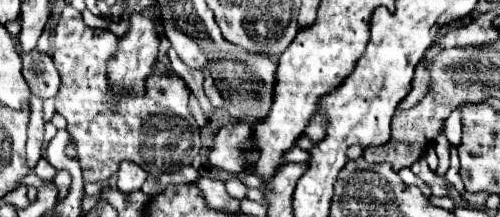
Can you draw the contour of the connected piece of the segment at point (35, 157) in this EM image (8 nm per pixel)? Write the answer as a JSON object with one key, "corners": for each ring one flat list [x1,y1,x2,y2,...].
{"corners":[[33,95,31,97,31,121,29,121,29,139,27,139,27,165,35,167,35,163,39,161,39,151,43,145,43,101,41,97]]}

